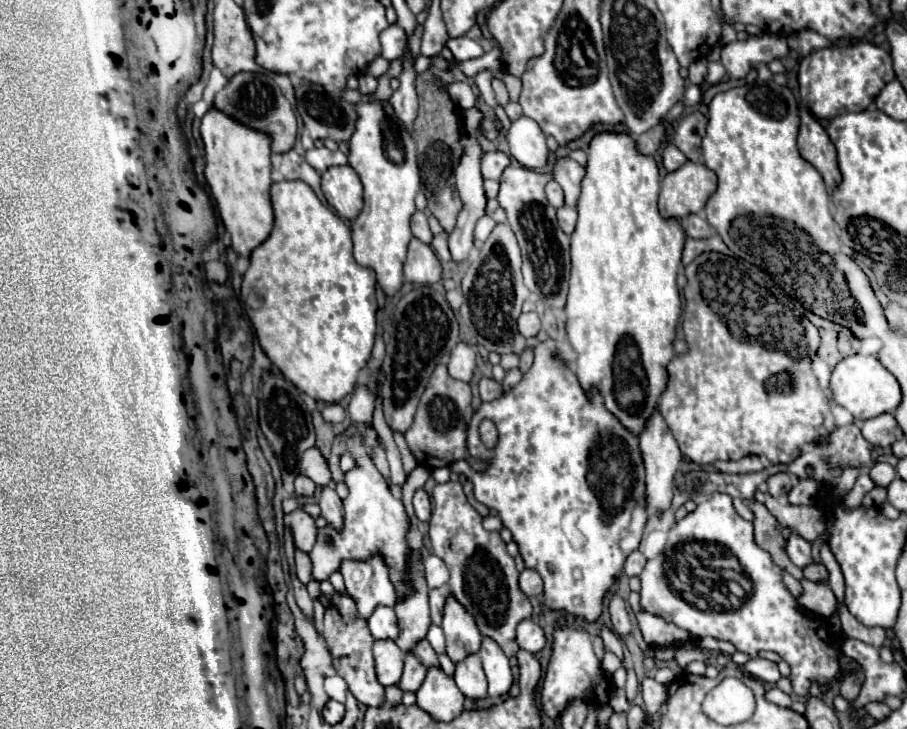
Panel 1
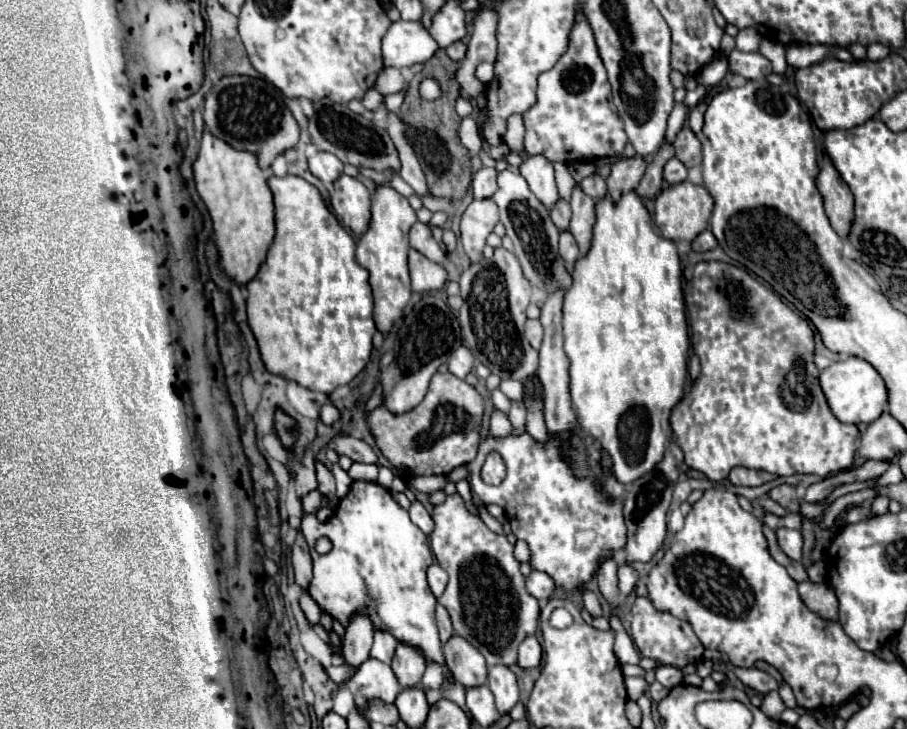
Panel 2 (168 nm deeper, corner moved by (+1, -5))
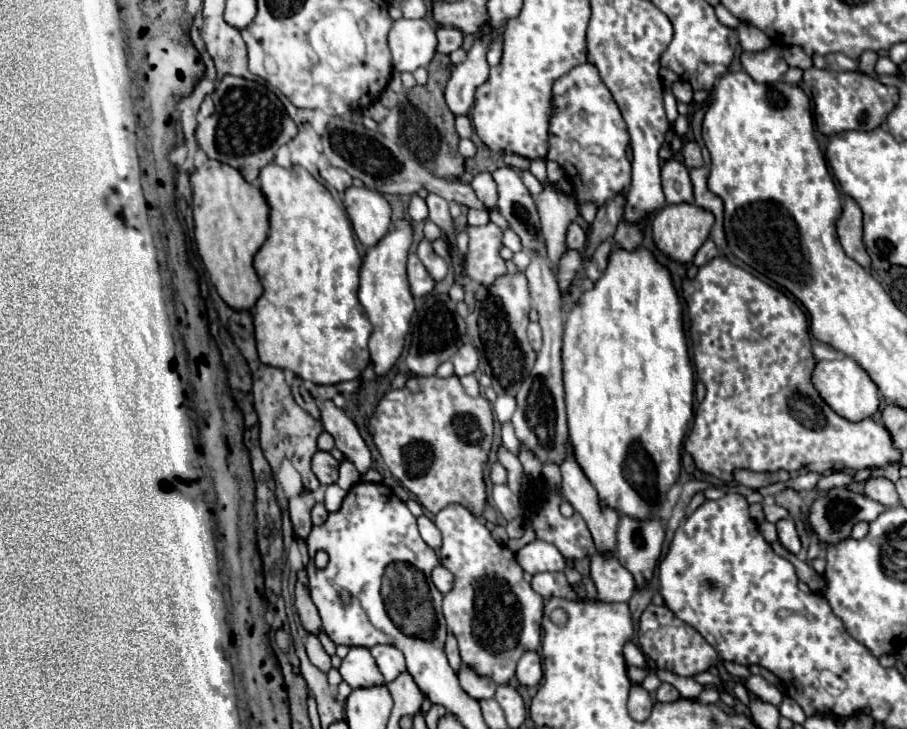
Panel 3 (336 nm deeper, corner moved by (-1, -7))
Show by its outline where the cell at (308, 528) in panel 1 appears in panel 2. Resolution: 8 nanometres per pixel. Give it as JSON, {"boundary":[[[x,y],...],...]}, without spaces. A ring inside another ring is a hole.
{"boundary":[[[297,534],[297,542],[293,546],[291,562],[293,562],[293,570],[295,570],[295,582],[303,590],[307,590],[307,586],[311,582],[311,556],[307,550],[307,542],[301,534]]]}

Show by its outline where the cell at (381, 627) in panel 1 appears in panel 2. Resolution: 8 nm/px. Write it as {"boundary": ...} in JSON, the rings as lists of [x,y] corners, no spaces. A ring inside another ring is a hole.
{"boundary":[[[375,632],[375,642],[373,642],[373,648],[371,648],[371,658],[377,658],[377,660],[381,660],[385,664],[391,664],[395,648],[397,648],[397,642],[395,642],[395,638],[391,638],[391,634]]]}

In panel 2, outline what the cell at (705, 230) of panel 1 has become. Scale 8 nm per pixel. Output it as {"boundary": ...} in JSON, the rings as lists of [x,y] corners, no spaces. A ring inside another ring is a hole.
{"boundary":[[[707,228],[705,232],[701,232],[701,234],[691,242],[691,248],[693,248],[693,252],[713,250],[713,248],[717,248],[717,238],[715,238],[713,232]]]}

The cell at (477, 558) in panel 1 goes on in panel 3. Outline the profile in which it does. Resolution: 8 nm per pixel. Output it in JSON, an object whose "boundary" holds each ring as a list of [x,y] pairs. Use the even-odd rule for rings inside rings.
{"boundary":[[[445,506],[441,512],[435,514],[435,524],[443,534],[443,544],[439,548],[441,564],[455,576],[453,590],[447,592],[443,598],[443,616],[447,620],[447,628],[455,634],[459,642],[463,664],[469,664],[481,676],[493,678],[495,684],[505,684],[515,674],[519,658],[527,650],[537,650],[541,642],[543,598],[533,592],[531,584],[523,580],[523,568],[515,560],[515,552],[511,552],[505,544],[495,542],[487,526],[481,524],[465,506]]]}

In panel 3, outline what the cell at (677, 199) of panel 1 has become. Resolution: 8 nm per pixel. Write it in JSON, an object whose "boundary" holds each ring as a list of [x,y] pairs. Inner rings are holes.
{"boundary":[[[681,202],[681,204],[665,204],[653,218],[651,228],[653,228],[653,240],[659,250],[663,250],[669,258],[679,260],[679,262],[691,262],[699,246],[709,238],[709,232],[713,228],[713,214],[709,210],[699,208],[697,204]]]}

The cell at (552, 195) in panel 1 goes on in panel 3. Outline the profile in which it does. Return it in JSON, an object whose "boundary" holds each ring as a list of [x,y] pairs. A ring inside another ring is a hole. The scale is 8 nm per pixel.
{"boundary":[[[571,222],[569,224],[569,228],[567,228],[567,234],[565,234],[565,244],[569,246],[569,248],[575,248],[575,250],[583,250],[583,246],[585,246],[585,232],[583,232],[583,228],[577,224],[577,222]]]}

